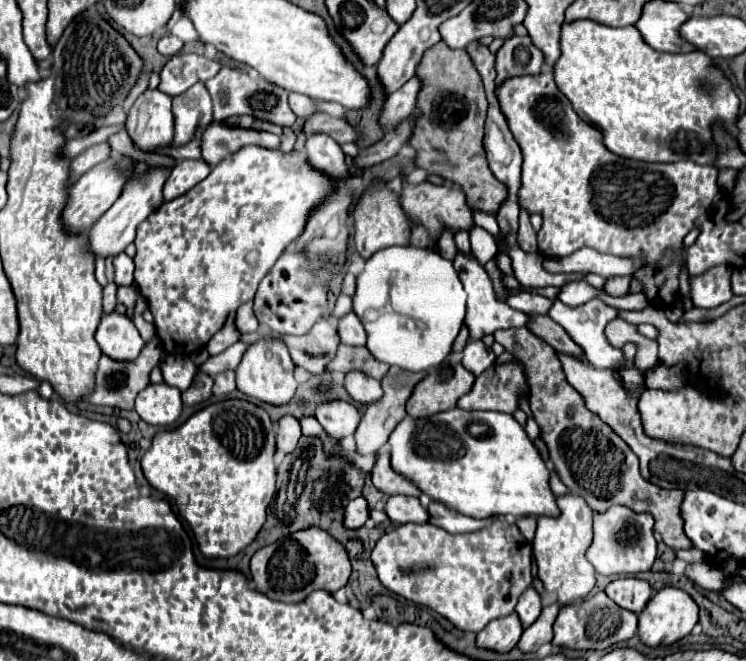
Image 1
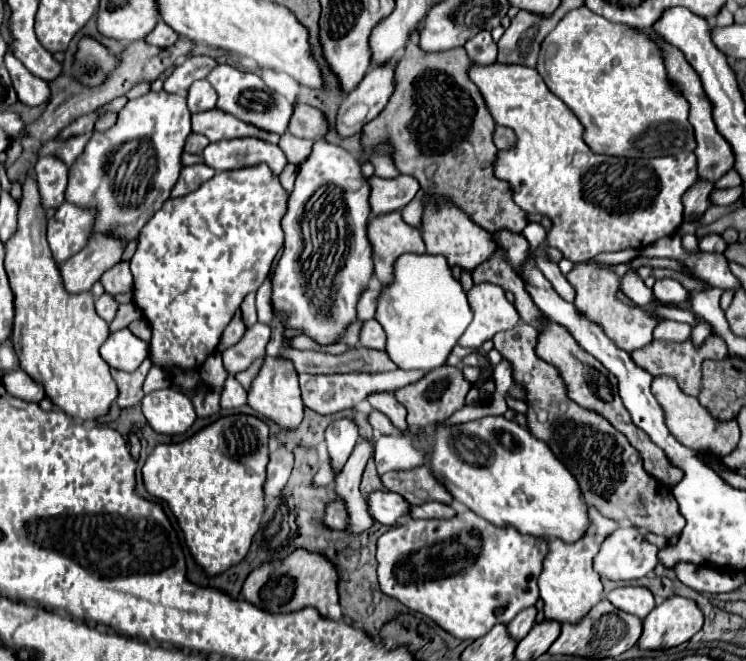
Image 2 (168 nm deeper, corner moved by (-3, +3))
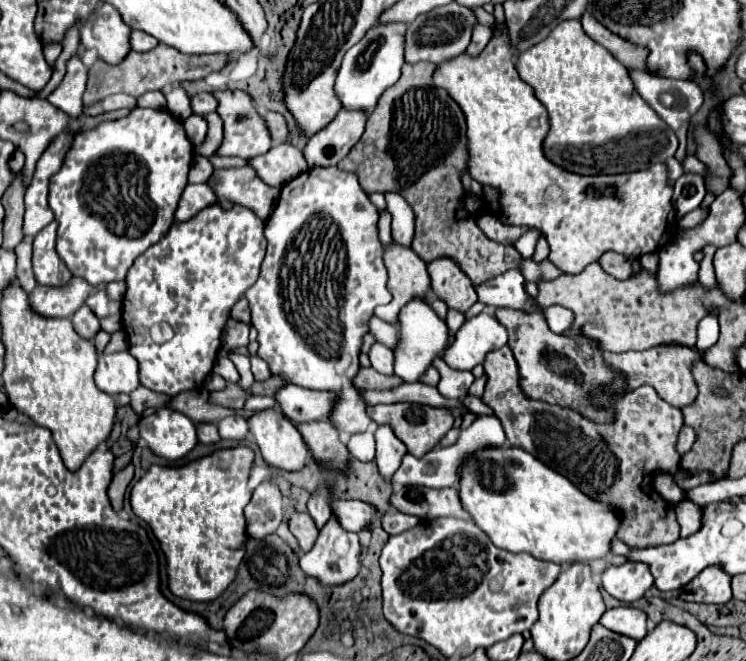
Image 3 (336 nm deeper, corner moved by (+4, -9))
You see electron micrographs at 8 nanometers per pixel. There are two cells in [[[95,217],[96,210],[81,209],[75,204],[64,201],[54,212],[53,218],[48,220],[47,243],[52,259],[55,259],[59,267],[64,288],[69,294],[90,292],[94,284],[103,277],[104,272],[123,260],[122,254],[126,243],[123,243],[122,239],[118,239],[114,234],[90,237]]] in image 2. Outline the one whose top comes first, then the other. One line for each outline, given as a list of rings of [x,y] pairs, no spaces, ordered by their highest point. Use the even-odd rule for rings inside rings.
[[[66,201],[58,206],[46,226],[47,243],[57,265],[83,250],[90,238],[95,217],[96,210],[81,209]]]
[[[114,234],[90,237],[83,250],[58,265],[64,288],[69,294],[90,292],[104,272],[123,260],[125,247]]]

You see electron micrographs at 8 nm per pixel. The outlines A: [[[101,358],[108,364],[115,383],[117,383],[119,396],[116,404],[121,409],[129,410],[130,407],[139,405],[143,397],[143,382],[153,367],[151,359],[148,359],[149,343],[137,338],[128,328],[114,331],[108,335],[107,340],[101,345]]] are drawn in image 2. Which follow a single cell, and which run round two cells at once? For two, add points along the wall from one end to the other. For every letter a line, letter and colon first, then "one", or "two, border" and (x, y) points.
A: two, border (147, 359), (130, 372), (116, 368), (110, 369)

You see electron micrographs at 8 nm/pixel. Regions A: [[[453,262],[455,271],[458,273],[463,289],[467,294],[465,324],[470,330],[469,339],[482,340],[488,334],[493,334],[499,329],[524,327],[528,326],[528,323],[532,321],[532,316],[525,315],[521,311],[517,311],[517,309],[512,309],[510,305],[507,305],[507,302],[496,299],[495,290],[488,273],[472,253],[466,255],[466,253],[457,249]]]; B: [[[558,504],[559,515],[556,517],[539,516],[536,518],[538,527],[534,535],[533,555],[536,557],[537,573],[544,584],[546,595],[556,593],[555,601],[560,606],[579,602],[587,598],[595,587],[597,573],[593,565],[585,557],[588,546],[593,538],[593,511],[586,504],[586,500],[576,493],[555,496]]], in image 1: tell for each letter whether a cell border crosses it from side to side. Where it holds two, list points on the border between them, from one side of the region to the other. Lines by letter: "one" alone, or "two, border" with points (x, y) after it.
A: one
B: one

